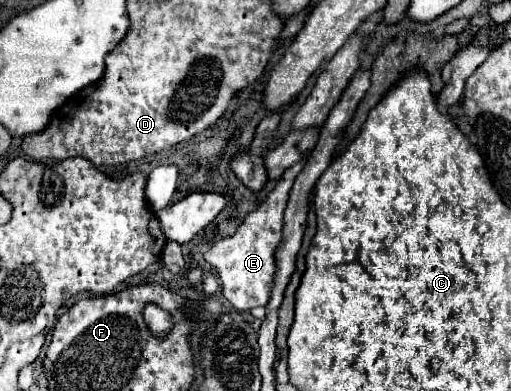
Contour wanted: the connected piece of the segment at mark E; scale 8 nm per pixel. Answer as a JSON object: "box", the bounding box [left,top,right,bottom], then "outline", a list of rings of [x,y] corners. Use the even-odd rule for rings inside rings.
{"box":[204,158,306,312],"outline":[[[302,158],[302,162],[298,162],[298,166],[292,166],[292,170],[288,170],[280,178],[276,188],[268,194],[268,198],[254,212],[250,212],[246,216],[246,220],[238,226],[234,236],[230,236],[226,240],[216,240],[210,246],[210,250],[204,254],[206,262],[218,272],[226,300],[238,312],[248,312],[256,306],[266,306],[270,300],[270,292],[274,288],[274,274],[276,274],[274,252],[282,240],[282,224],[284,224],[282,214],[286,208],[286,200],[288,200],[292,182],[304,164],[306,164],[306,158]]]}

